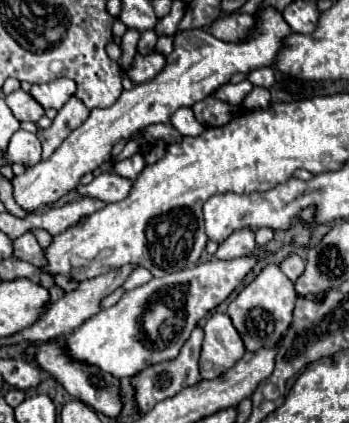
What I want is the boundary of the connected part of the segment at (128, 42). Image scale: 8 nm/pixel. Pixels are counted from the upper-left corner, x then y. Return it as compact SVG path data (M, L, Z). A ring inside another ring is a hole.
M127 29L127 33L123 35L123 41L121 41L121 49L123 49L123 55L119 59L119 65L123 67L123 71L127 71L135 59L135 47L137 47L137 41L139 41L139 31L135 29Z

